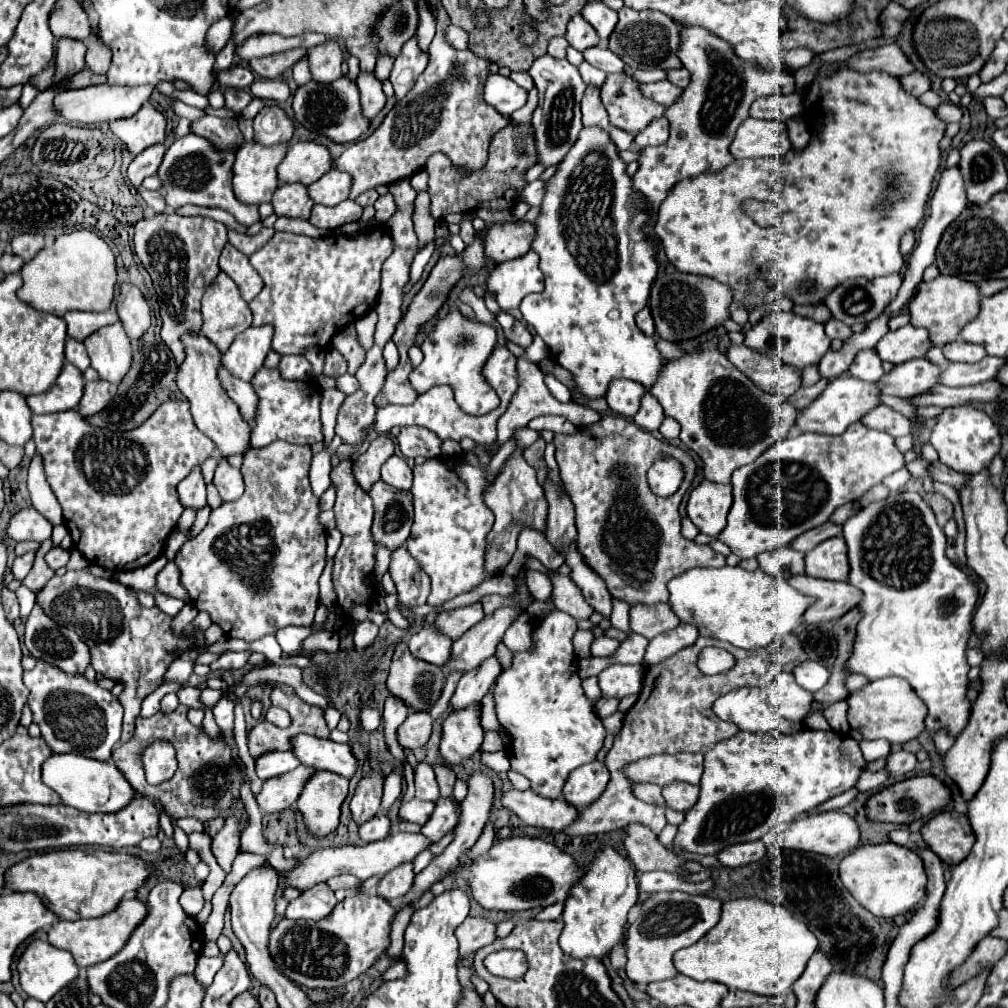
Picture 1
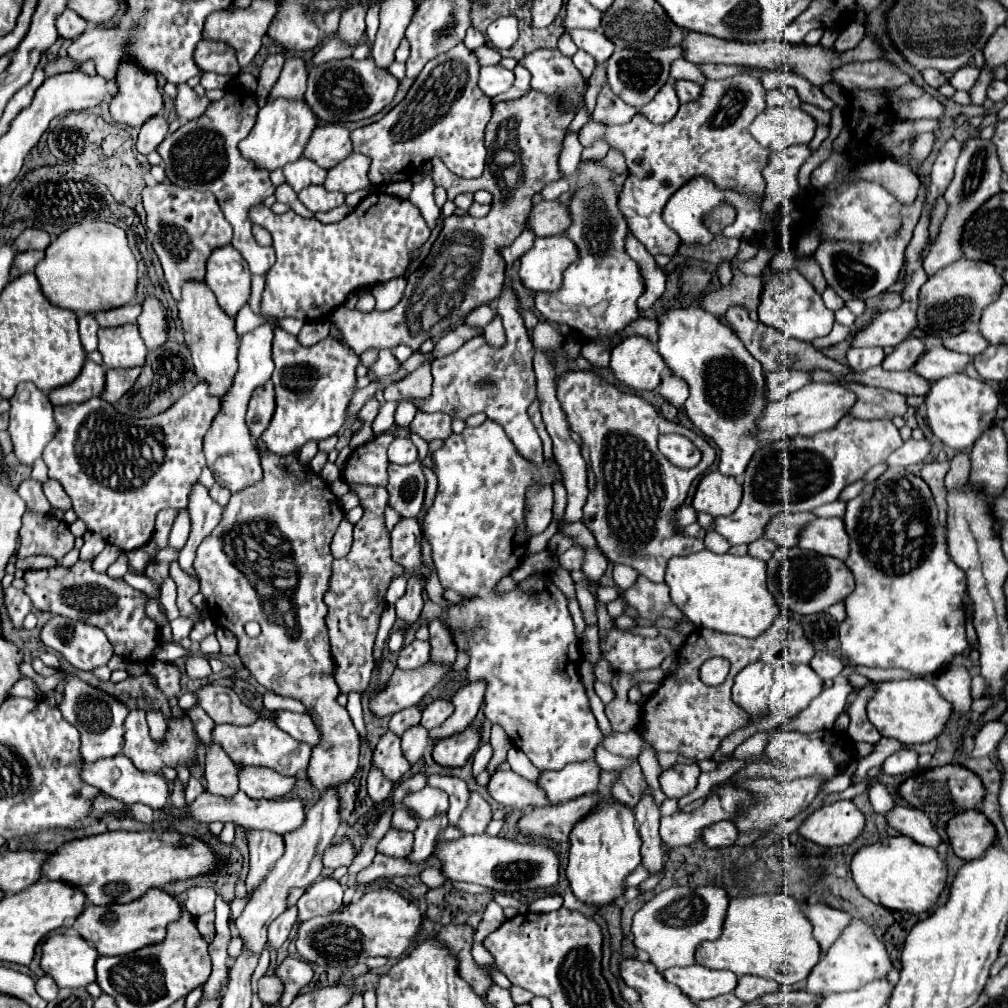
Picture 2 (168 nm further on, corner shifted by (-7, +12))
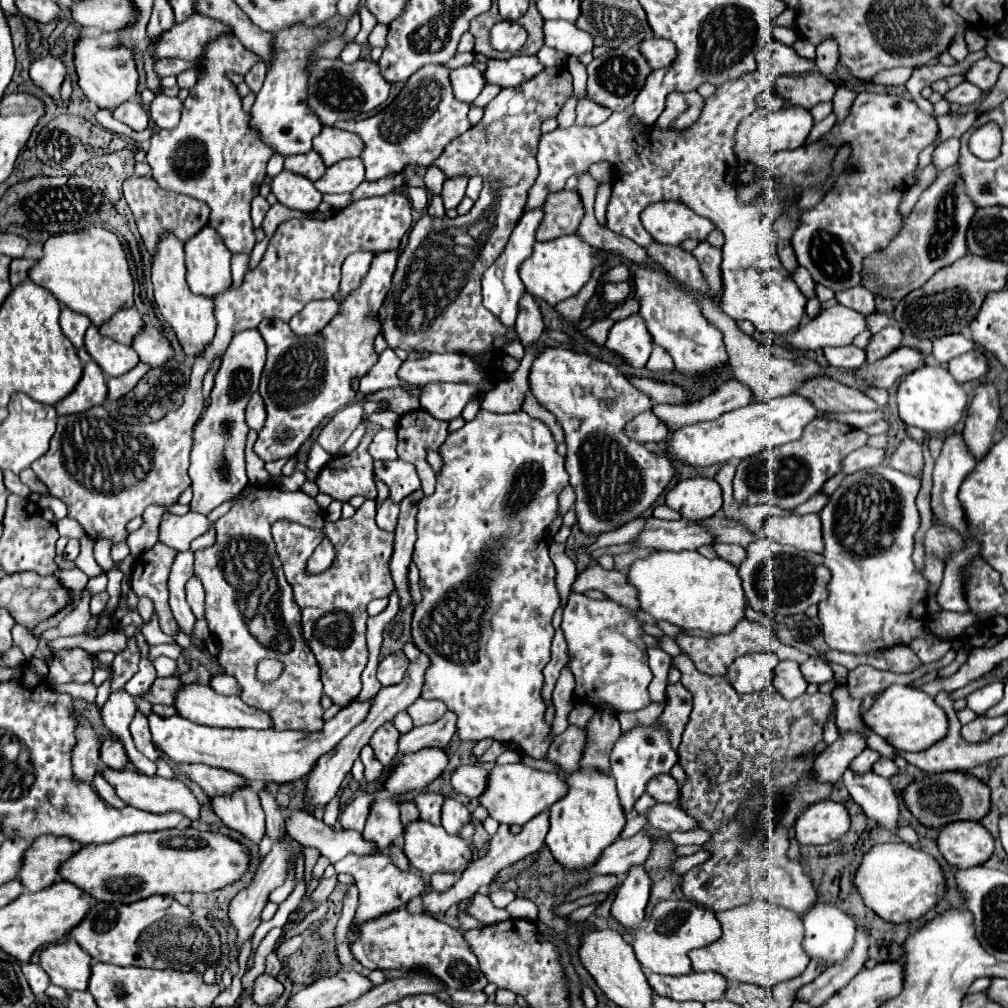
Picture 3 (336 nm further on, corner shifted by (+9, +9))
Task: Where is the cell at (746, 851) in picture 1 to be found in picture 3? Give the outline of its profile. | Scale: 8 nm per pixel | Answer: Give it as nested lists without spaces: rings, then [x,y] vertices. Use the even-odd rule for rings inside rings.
[[[654,803],[654,807],[650,807],[646,811],[646,819],[654,829],[660,831],[688,831],[698,827],[696,821],[682,811],[678,805],[670,805],[670,803]]]

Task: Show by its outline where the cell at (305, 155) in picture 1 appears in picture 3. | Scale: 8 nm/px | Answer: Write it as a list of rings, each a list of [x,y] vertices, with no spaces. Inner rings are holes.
[[[324,127],[322,133],[314,139],[314,149],[320,153],[326,167],[330,167],[342,159],[360,157],[360,153],[364,151],[364,141],[350,131]]]

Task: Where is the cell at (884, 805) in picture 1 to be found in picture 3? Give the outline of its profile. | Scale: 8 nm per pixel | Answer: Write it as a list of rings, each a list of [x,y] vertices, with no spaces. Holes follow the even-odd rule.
[[[936,773],[922,781],[910,783],[902,793],[910,813],[924,825],[932,829],[942,829],[954,821],[980,821],[990,811],[990,789],[984,781],[970,773]]]

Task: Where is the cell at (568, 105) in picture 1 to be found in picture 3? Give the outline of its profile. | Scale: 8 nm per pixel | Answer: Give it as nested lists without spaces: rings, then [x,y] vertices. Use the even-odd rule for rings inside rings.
[[[512,55],[510,59],[488,59],[484,79],[488,85],[512,87],[528,81],[542,69],[544,65],[536,57],[528,55]]]

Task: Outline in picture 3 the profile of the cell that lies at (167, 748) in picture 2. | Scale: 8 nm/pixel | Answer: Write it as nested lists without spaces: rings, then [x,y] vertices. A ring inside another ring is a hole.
[[[116,739],[104,741],[100,747],[100,761],[110,769],[124,769],[124,765],[128,763],[128,757],[122,743]]]

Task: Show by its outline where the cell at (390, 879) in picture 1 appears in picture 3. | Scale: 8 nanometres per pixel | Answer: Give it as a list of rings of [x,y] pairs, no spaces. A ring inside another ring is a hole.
[[[376,797],[370,807],[364,837],[386,851],[388,845],[396,841],[402,833],[404,825],[400,821],[400,805],[390,797]]]

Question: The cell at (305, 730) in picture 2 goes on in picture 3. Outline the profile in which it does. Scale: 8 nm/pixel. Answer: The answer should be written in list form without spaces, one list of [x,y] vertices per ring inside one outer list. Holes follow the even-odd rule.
[[[186,683],[184,687],[180,687],[180,691],[176,691],[176,703],[174,703],[178,715],[200,723],[200,725],[208,725],[208,727],[252,727],[252,729],[270,729],[272,727],[272,719],[270,715],[264,715],[262,711],[248,707],[240,697],[224,697],[218,695],[212,687],[208,685],[200,685],[200,683]]]

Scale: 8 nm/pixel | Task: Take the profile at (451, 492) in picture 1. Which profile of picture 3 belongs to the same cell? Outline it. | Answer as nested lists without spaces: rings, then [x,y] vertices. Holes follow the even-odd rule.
[[[480,409],[478,415],[476,415],[472,421],[468,421],[462,429],[458,429],[458,431],[454,431],[454,433],[448,435],[448,439],[446,439],[444,445],[440,447],[440,455],[442,455],[442,459],[444,459],[444,467],[442,467],[442,471],[436,475],[436,491],[434,491],[430,497],[424,497],[424,499],[420,501],[420,505],[418,505],[418,527],[416,527],[416,529],[418,529],[418,541],[416,541],[416,549],[414,549],[414,563],[416,563],[418,569],[420,569],[420,593],[422,593],[422,601],[416,603],[414,615],[412,615],[412,643],[414,643],[422,653],[426,653],[428,659],[430,659],[430,667],[428,667],[428,671],[426,671],[426,675],[424,675],[422,697],[424,697],[424,699],[442,699],[442,701],[448,705],[448,709],[452,709],[452,713],[456,713],[456,735],[458,735],[460,741],[474,741],[474,743],[478,743],[478,741],[482,741],[482,739],[486,739],[486,737],[492,737],[492,739],[498,739],[498,741],[516,745],[516,749],[524,751],[526,755],[530,755],[530,757],[534,757],[534,759],[542,759],[542,757],[546,755],[548,745],[552,743],[552,739],[548,739],[548,735],[550,735],[550,725],[544,723],[544,711],[546,711],[546,707],[544,707],[544,701],[542,701],[542,695],[540,695],[540,689],[542,689],[542,683],[544,683],[542,669],[544,669],[544,665],[550,661],[550,643],[552,643],[552,637],[554,637],[552,615],[554,615],[554,611],[560,607],[560,595],[558,595],[558,589],[556,589],[556,569],[554,569],[552,559],[548,557],[546,533],[548,533],[550,523],[558,517],[558,495],[562,493],[564,487],[568,487],[568,473],[566,473],[566,469],[564,469],[564,457],[556,453],[556,441],[554,441],[554,437],[552,437],[552,433],[548,431],[548,427],[546,427],[544,423],[540,423],[538,419],[530,417],[528,413],[524,413],[524,411],[520,410],[513,413],[506,413],[506,415],[500,415],[500,413],[490,413],[490,411],[484,411],[484,409]]]

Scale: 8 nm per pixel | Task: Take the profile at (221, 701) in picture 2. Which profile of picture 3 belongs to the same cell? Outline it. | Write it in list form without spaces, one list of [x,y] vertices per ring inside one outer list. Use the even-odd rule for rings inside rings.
[[[168,677],[168,679],[156,679],[148,693],[140,695],[140,699],[148,701],[148,703],[164,703],[164,705],[174,705],[174,695],[176,691],[182,687],[182,683],[178,681],[178,677]]]

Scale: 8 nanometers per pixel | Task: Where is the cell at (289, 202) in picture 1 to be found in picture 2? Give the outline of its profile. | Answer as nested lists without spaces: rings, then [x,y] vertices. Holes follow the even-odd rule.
[[[300,158],[288,164],[288,168],[284,168],[284,178],[294,188],[294,192],[300,192],[302,188],[308,188],[312,184],[324,184],[326,170],[316,166],[308,158]]]

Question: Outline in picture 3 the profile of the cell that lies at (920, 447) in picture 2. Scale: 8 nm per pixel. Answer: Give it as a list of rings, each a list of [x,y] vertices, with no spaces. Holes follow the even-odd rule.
[[[860,447],[856,451],[852,451],[850,455],[844,457],[844,467],[842,473],[856,473],[860,469],[868,469],[868,467],[876,467],[880,465],[884,459],[884,451],[882,449],[872,449],[872,447]]]

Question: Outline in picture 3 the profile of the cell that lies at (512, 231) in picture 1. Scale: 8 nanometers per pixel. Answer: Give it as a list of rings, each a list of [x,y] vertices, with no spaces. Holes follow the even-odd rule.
[[[576,189],[572,191],[558,191],[548,195],[544,203],[544,221],[540,223],[540,229],[536,231],[538,241],[552,241],[562,235],[576,233],[582,217],[584,217],[584,205],[580,199],[580,193]]]

